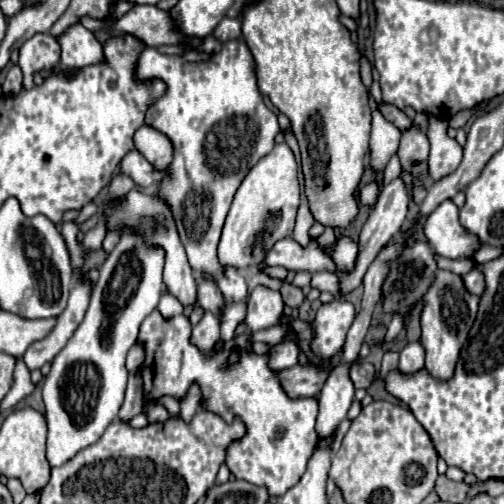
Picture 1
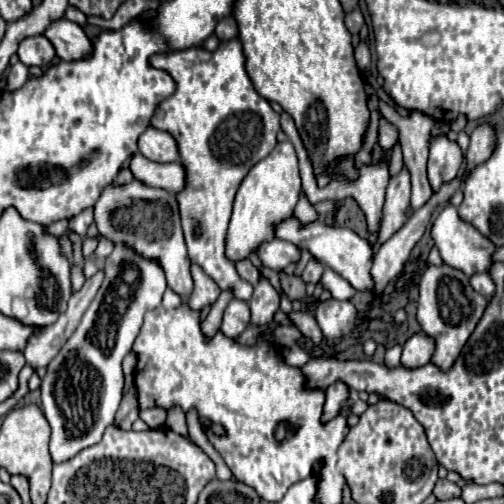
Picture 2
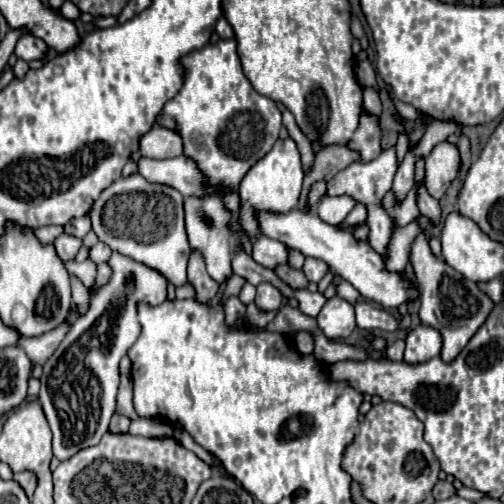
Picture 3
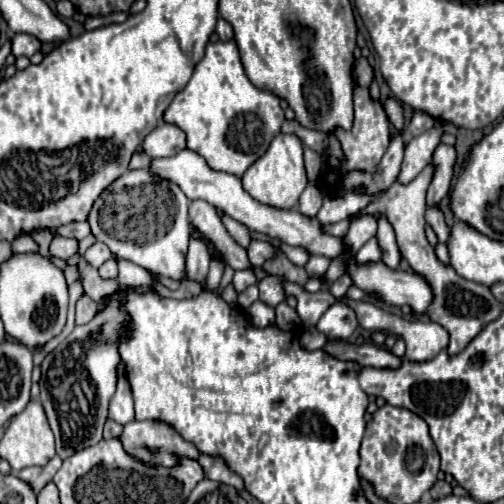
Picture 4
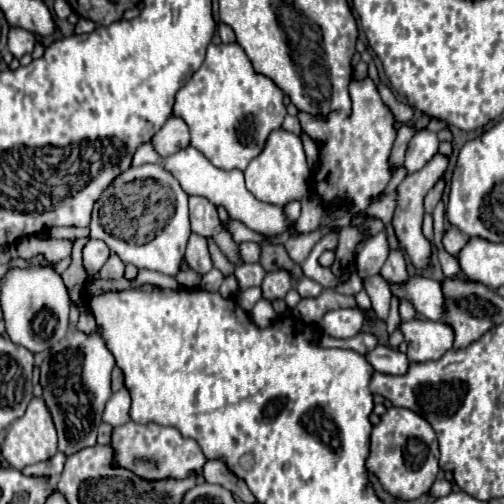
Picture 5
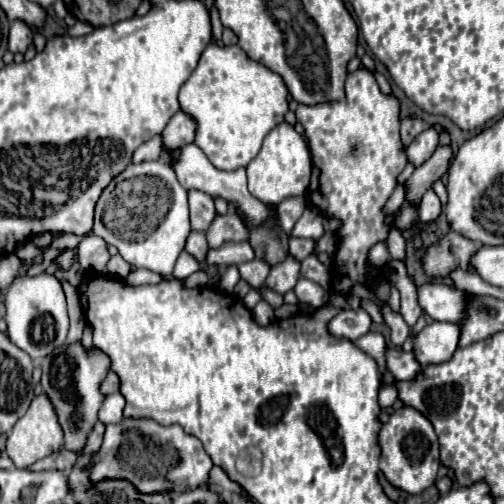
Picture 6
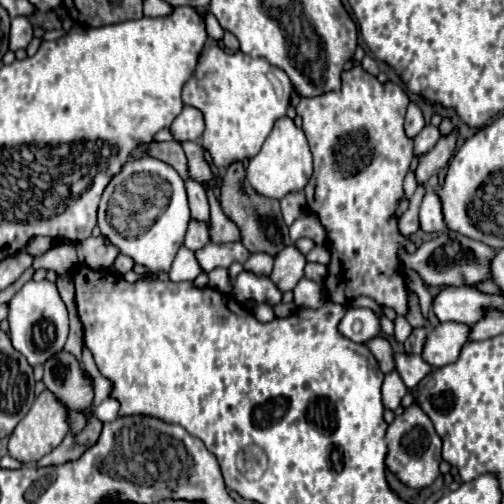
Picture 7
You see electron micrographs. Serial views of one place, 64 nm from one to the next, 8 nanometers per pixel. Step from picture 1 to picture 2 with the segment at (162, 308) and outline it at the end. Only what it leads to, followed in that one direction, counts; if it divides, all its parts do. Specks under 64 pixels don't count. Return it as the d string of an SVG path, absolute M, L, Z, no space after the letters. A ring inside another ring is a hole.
M171 288L166 289L163 299L162 299L162 306L165 309L173 309L177 308L182 303L182 299L178 294L176 294Z

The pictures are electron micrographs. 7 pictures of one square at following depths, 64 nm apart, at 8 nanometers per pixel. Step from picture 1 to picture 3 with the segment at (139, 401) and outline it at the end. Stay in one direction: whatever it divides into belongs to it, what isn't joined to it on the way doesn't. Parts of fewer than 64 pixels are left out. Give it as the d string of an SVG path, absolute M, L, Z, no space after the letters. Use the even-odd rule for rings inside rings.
M114 414L114 416L112 416L112 422L110 422L110 432L128 432L130 422L132 422L132 420L130 420L128 416Z

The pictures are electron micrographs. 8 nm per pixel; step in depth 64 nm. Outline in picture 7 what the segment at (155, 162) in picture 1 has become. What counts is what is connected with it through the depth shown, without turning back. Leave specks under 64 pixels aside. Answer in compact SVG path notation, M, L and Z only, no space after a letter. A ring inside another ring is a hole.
M184 106L184 110L170 124L170 132L176 142L184 142L184 140L198 142L204 132L204 120L200 112L196 112L196 108Z

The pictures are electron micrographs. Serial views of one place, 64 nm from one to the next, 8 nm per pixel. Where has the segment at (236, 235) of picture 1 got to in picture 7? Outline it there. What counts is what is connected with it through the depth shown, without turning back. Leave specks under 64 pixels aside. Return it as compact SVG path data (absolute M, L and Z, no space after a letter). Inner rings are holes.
M284 116L274 124L274 130L268 134L266 142L262 144L262 150L258 156L254 156L246 166L248 184L254 188L256 194L266 198L284 198L290 192L300 192L308 184L312 176L312 154L308 148L308 140L296 124Z

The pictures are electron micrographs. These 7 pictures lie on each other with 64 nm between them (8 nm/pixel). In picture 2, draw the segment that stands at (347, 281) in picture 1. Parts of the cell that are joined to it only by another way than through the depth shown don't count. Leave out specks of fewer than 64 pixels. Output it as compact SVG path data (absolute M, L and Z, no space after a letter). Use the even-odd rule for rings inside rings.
M402 168L400 174L390 178L390 184L386 188L386 200L384 200L384 208L382 208L380 228L376 234L376 242L370 244L372 254L376 254L380 250L380 246L394 232L398 232L404 226L404 222L408 218L408 210L410 210L410 174L406 168Z

